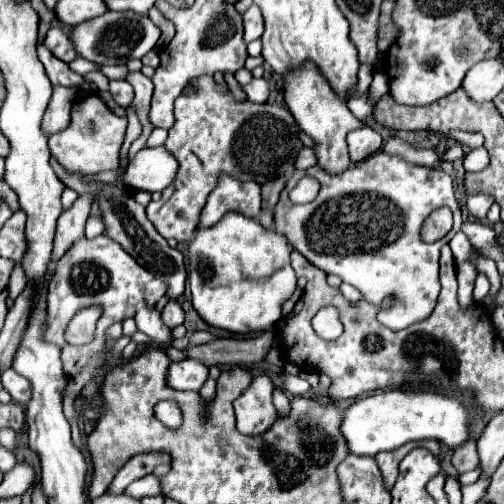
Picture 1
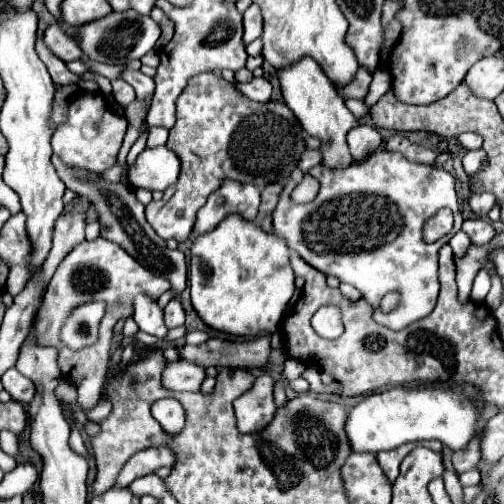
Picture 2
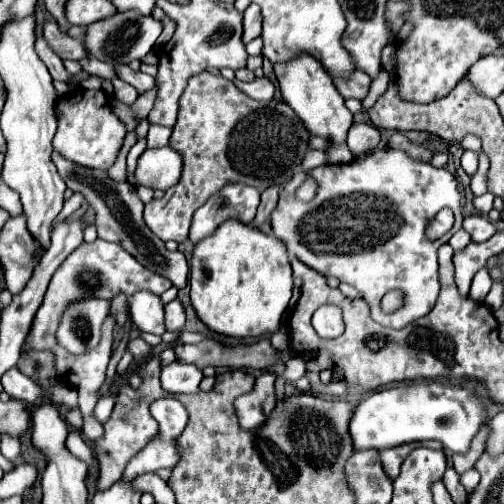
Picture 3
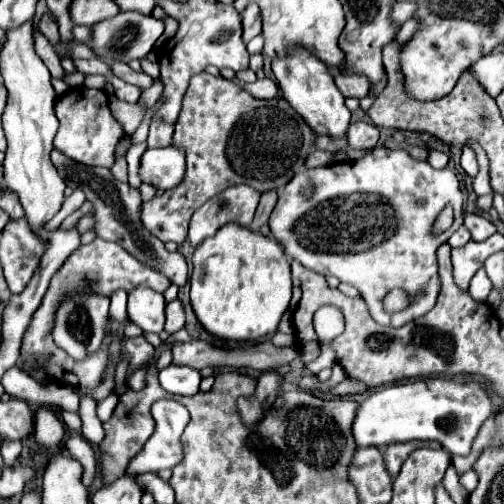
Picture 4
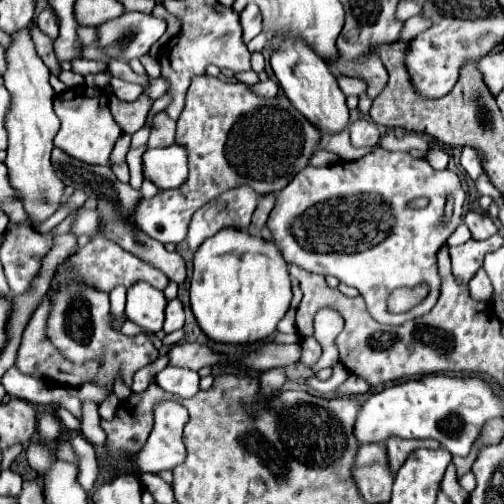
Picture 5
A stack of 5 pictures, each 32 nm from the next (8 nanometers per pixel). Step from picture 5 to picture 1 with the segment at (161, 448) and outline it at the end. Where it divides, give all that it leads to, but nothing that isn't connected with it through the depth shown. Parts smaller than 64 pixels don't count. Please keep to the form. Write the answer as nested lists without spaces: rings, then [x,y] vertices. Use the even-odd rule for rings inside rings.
[[[162,400],[154,406],[154,414],[156,418],[162,420],[162,424],[170,430],[176,430],[180,428],[182,424],[182,412],[180,412],[180,406],[176,402],[170,402],[170,400]],[[144,452],[144,454],[136,454],[132,456],[122,470],[116,474],[112,486],[108,488],[108,492],[124,492],[126,486],[146,474],[152,474],[152,470],[158,464],[170,464],[170,456],[166,452]]]

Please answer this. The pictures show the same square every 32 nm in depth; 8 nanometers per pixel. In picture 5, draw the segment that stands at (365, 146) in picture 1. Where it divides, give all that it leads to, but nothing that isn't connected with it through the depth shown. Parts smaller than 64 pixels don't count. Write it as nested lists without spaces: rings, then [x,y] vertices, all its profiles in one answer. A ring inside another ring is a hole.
[[[356,120],[350,124],[350,138],[352,146],[362,148],[362,146],[374,146],[380,140],[380,130],[372,120]]]

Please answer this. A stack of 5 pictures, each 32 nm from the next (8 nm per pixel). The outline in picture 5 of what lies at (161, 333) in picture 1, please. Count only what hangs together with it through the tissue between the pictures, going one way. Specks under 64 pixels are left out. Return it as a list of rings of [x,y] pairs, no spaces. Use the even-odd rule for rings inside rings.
[[[136,282],[126,292],[126,318],[144,328],[146,332],[162,330],[166,298],[162,290],[146,282]]]

